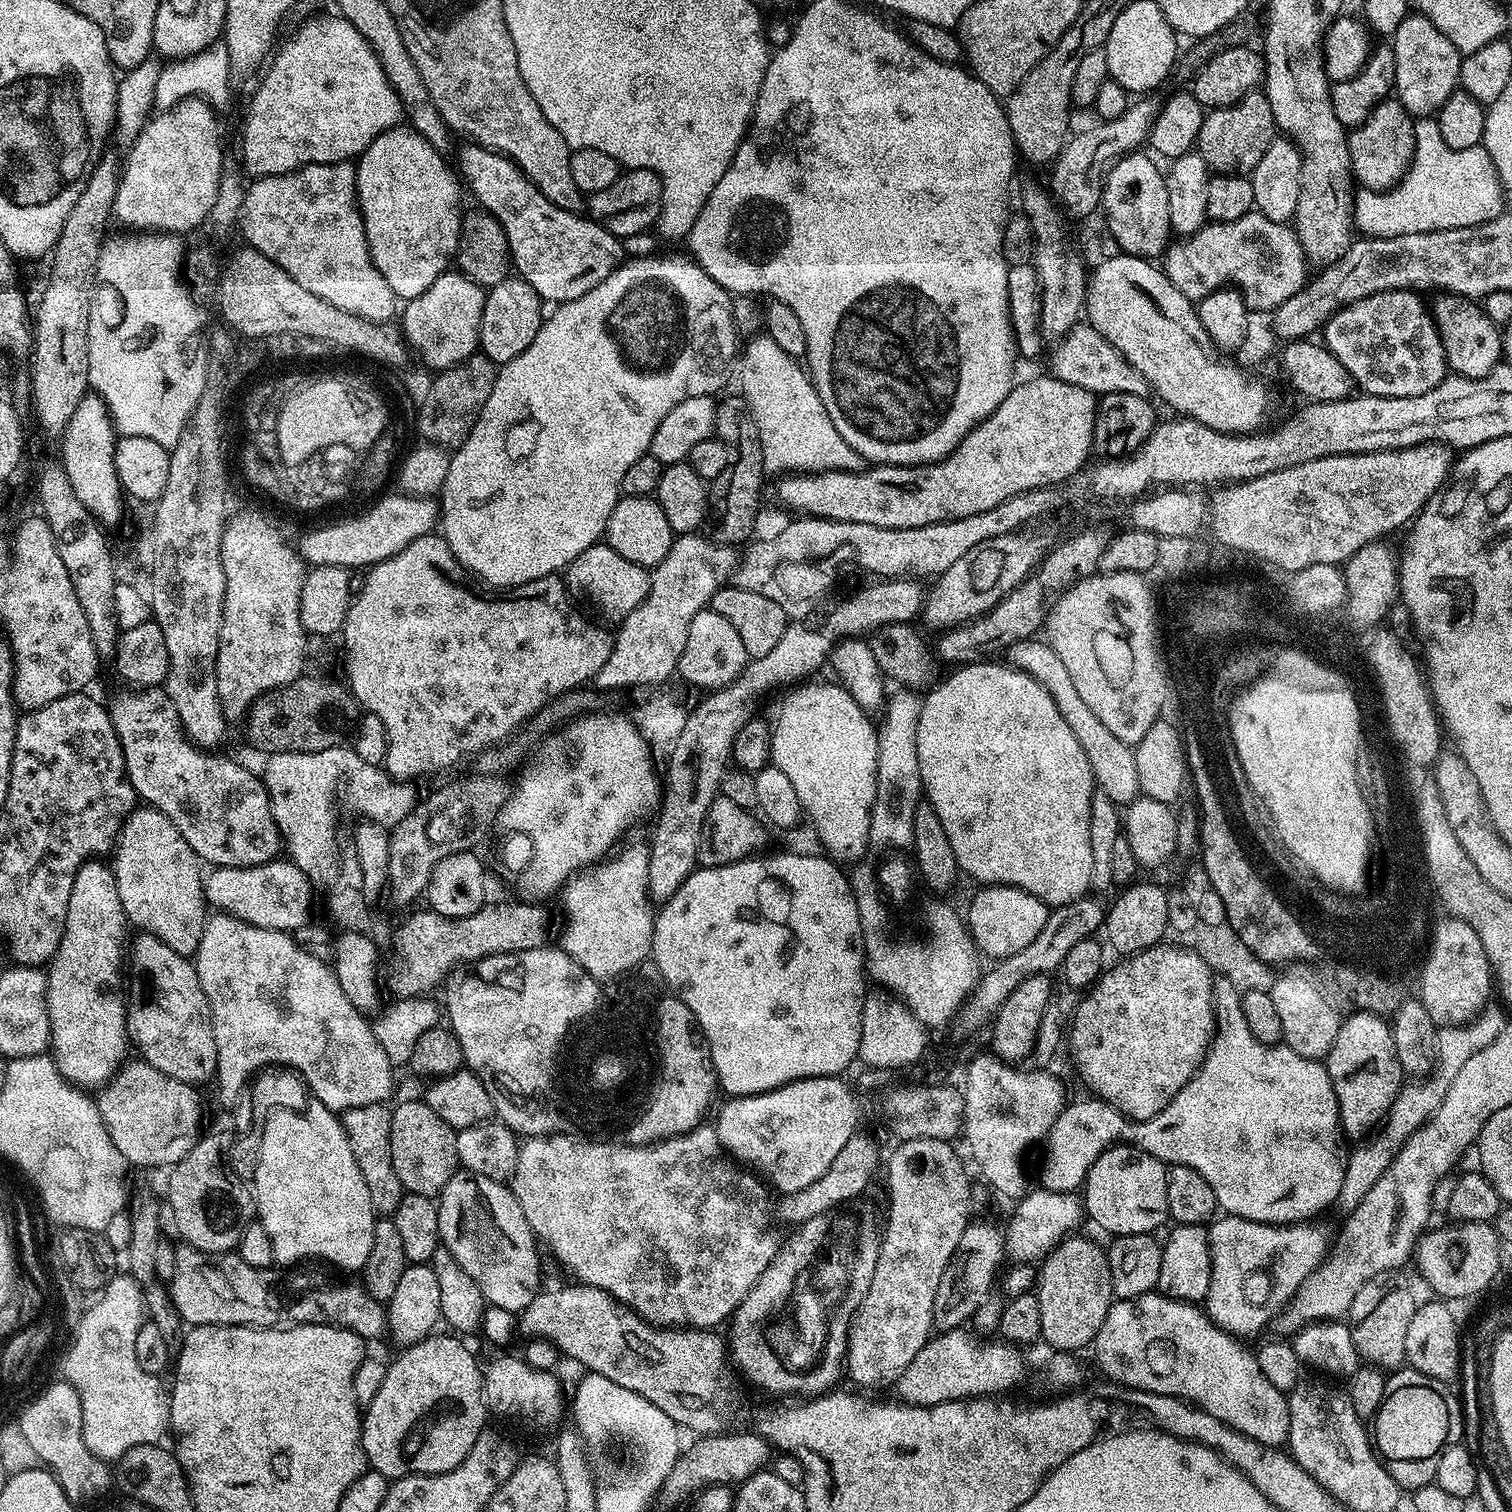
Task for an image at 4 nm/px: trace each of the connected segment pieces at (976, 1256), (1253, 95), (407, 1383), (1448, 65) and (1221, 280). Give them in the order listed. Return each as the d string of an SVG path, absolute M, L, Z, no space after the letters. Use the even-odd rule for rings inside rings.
M984 1220L978 1221L977 1224L976 1221L968 1223L966 1230L962 1234L962 1238L958 1238L958 1246L954 1250L954 1254L950 1258L946 1270L942 1274L942 1282L938 1282L938 1294L934 1298L934 1310L932 1311L933 1325L940 1330L964 1328L967 1325L967 1320L983 1306L984 1299L988 1296L988 1291L991 1288L993 1291L994 1285L998 1280L998 1273L1005 1263L1003 1260L1006 1260L1005 1233L1001 1229L999 1232L994 1225L987 1224Z
M1253 90L1230 106L1211 109L1202 122L1195 147L1213 173L1239 176L1250 174L1254 166L1262 162L1262 154L1266 154L1270 142L1277 136L1268 96L1262 90Z
M429 1334L423 1340L419 1340L417 1344L409 1344L403 1349L404 1352L396 1361L391 1361L386 1370L386 1378L382 1382L382 1387L378 1389L378 1395L374 1397L374 1402L370 1402L363 1409L362 1419L360 1421L360 1441L364 1447L364 1453L368 1459L371 1471L381 1472L382 1475L389 1478L399 1478L402 1476L418 1475L433 1476L434 1474L442 1474L454 1470L462 1462L462 1458L466 1458L466 1454L470 1454L470 1446L474 1446L474 1442L478 1442L478 1434L482 1434L486 1430L484 1419L490 1416L490 1411L484 1401L484 1377L482 1375L482 1364L476 1361L476 1356L463 1344L461 1337L456 1334L448 1334L452 1336L436 1336L437 1334Z
M1409 14L1395 34L1390 38L1392 49L1394 50L1394 66L1396 67L1396 87L1394 89L1395 99L1400 101L1402 107L1408 111L1413 118L1428 118L1439 112L1440 107L1450 98L1450 94L1457 91L1460 82L1460 62L1462 53L1430 22L1430 18L1419 14Z
M1255 210L1247 212L1234 222L1209 222L1190 236L1173 239L1162 256L1162 267L1170 282L1174 282L1174 286L1178 286L1178 290L1182 290L1188 300L1198 302L1211 292L1232 285L1244 295L1244 305L1247 308L1253 313L1264 314L1271 313L1273 308L1286 302L1286 298L1294 298L1294 294L1304 288L1310 276L1310 264L1295 231L1288 224L1270 222L1270 218Z

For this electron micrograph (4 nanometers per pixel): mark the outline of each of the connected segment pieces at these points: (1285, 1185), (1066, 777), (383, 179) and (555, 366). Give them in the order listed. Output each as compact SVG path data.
M1217 975L1213 979L1212 1012L1216 1016L1216 1026L1212 1033L1212 1042L1208 1045L1208 1052L1204 1055L1204 1060L1200 1063L1195 1074L1186 1082L1186 1086L1182 1086L1182 1090L1178 1090L1175 1098L1161 1112L1154 1114L1154 1118L1129 1120L1114 1106L1110 1106L1105 1100L1099 1098L1076 1100L1073 1104L1071 1101L1065 1106L1058 1114L1054 1126L1046 1137L1048 1149L1044 1152L1044 1165L1040 1168L1040 1180L1044 1183L1041 1184L1043 1191L1075 1193L1083 1185L1084 1179L1088 1177L1090 1166L1094 1166L1097 1158L1108 1148L1125 1143L1133 1148L1141 1148L1146 1154L1161 1160L1165 1166L1185 1164L1198 1170L1198 1174L1202 1174L1202 1178L1206 1178L1206 1182L1210 1182L1217 1205L1229 1216L1246 1218L1259 1224L1298 1224L1316 1218L1312 1216L1326 1211L1331 1204L1333 1207L1340 1198L1346 1156L1345 1153L1340 1153L1340 1140L1342 1141L1340 1106L1334 1092L1334 1086L1330 1082L1328 1069L1319 1060L1302 1058L1302 1054L1294 1054L1294 1050L1290 1050L1288 1045L1283 1042L1265 1042L1260 1037L1255 1036L1250 1030L1250 1026L1246 1026L1246 1014L1242 1014L1242 1006L1240 1005L1241 995L1240 989L1235 988L1226 977Z
M977 662L974 664L966 664L957 667L940 685L937 683L929 696L923 697L921 706L921 717L918 718L918 768L921 770L921 782L923 784L923 795L926 797L927 803L934 806L934 810L938 813L938 818L942 821L942 827L946 829L946 838L950 838L950 846L954 850L954 858L956 859L957 869L961 873L964 872L968 876L973 876L976 880L981 880L981 885L989 884L1005 884L1011 888L1020 888L1024 892L1034 894L1034 898L1038 898L1043 904L1049 905L1052 908L1061 908L1063 904L1069 904L1075 900L1079 900L1082 896L1089 895L1092 888L1092 867L1094 866L1094 854L1090 854L1090 808L1091 798L1094 791L1094 781L1092 771L1090 770L1090 762L1086 762L1086 754L1082 750L1082 746L1078 746L1078 738L1074 738L1074 730L1070 730L1070 726L1066 726L1066 718L1062 718L1062 714L1058 712L1058 706L1054 702L1054 698L1043 688L1039 681L1030 677L1024 671L1020 671L1017 667L1013 667L1011 663L1004 664L988 664L992 662Z
M397 126L387 128L381 136L374 138L356 164L356 198L364 219L368 253L382 278L390 282L390 290L394 290L396 297L404 302L422 294L434 278L449 271L456 247L460 245L462 184L457 173L452 173L444 160L447 159L441 152L434 150L434 146L430 146L430 142L426 142L426 138L411 126Z
M653 254L627 259L594 290L582 298L559 305L556 313L541 323L534 342L530 342L518 358L499 365L494 390L490 390L490 398L486 398L486 406L482 406L482 414L478 422L474 422L474 430L470 430L466 442L451 453L446 482L438 493L438 528L461 569L468 571L469 568L478 579L493 584L496 590L511 590L543 576L563 573L568 564L582 554L582 550L603 537L610 514L622 495L622 478L628 467L651 449L658 422L662 422L678 402L699 396L715 397L716 391L727 382L728 363L738 356L733 297L699 268L695 260L684 256Z

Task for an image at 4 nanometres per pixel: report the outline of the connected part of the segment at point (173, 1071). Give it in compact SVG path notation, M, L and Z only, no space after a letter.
M141 931L140 937L132 944L132 949L127 949L126 952L126 964L136 971L136 976L140 980L136 980L132 984L132 992L136 997L131 1001L130 999L126 1004L126 1015L128 1018L128 1035L134 1048L137 1048L139 1059L145 1060L150 1066L154 1066L154 1070L162 1070L162 1074L170 1074L170 1078L178 1078L178 1082L186 1082L193 1086L201 1086L213 1079L216 1074L216 1059L218 1058L218 1050L214 1046L214 1026L212 1025L212 1011L210 1010L210 1002L206 998L206 994L202 990L202 982L198 982L198 974L196 973L196 965L191 959L182 954L178 954L177 950L172 950L170 946L160 941L156 936L152 936L151 933Z

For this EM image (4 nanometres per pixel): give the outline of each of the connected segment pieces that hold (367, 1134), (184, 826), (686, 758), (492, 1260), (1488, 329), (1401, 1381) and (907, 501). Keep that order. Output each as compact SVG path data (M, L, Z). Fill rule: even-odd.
M387 1103L358 1106L342 1113L344 1132L354 1150L358 1170L362 1170L362 1178L366 1178L366 1187L370 1189L370 1202L380 1214L395 1213L398 1202L402 1202L405 1194L402 1182L398 1182L398 1174L394 1174L394 1162L390 1158L391 1121L392 1108Z
M163 687L145 688L143 690L132 690L129 696L124 696L121 700L116 700L110 704L110 715L112 717L112 725L118 734L118 742L122 746L122 754L124 755L124 769L128 772L128 780L132 784L132 789L136 792L137 797L145 805L156 808L166 816L176 826L176 829L182 834L182 838L188 842L188 845L197 854L199 859L208 866L219 868L249 868L254 865L266 864L275 859L282 848L281 833L272 818L272 806L268 802L268 791L264 789L264 781L259 775L256 776L248 768L243 768L240 764L235 764L228 756L215 756L215 751L205 750L203 747L197 746L186 735L182 722L178 718L178 710L174 706L174 702L168 696L167 691Z
M835 605L829 612L822 630L818 630L807 621L789 621L786 630L783 631L781 641L774 649L762 658L751 659L744 668L742 674L735 682L726 687L715 689L695 707L689 709L689 714L684 723L682 733L678 737L674 752L666 759L668 770L666 772L666 790L662 792L660 805L657 811L658 826L654 830L654 836L650 839L650 878L648 879L649 893L660 902L668 900L681 888L685 878L695 871L697 867L697 844L701 836L702 822L705 821L706 811L720 794L721 780L727 772L733 748L734 738L746 722L752 720L755 715L756 699L784 684L790 684L798 678L802 678L827 663L828 655L832 647L840 640L840 609Z
M458 1170L440 1191L436 1209L441 1245L448 1248L450 1254L458 1258L458 1266L462 1266L462 1270L466 1270L466 1274L470 1274L470 1278L478 1282L478 1290L482 1290L488 1304L502 1306L502 1310L519 1314L526 1306L530 1306L530 1302L534 1302L536 1293L542 1288L541 1249L538 1247L536 1235L530 1230L530 1222L526 1222L526 1214L522 1214L522 1206L518 1206L518 1198L507 1183L486 1178L486 1174Z
M1440 294L1435 297L1434 319L1436 329L1440 331L1444 356L1448 367L1455 375L1471 380L1481 380L1501 363L1504 341L1501 329L1485 314L1479 303L1462 296Z
M1404 1366L1388 1376L1388 1385L1382 1406L1374 1417L1374 1447L1386 1470L1402 1490L1415 1490L1435 1481L1438 1474L1438 1462L1450 1438L1464 1435L1464 1413L1457 1393L1447 1384L1438 1382L1418 1370Z
M1051 374L1036 376L1025 384L1017 383L1008 392L1008 396L1002 401L986 419L973 428L966 438L954 451L943 460L937 460L930 464L881 464L879 466L865 467L863 472L806 472L803 474L784 474L776 484L776 496L792 511L792 514L803 514L808 518L819 518L821 520L841 520L842 522L858 522L869 524L879 528L917 528L918 526L930 526L941 524L944 520L957 520L958 518L970 518L970 514L982 514L982 510L990 510L990 506L998 506L998 502L1006 502L1006 498L1016 496L1020 492L1029 492L1035 488L1046 488L1049 486L1063 485L1063 480L1068 480L1084 463L1087 465L1088 452L1093 451L1092 431L1096 425L1096 409L1098 400L1093 393L1082 390L1078 386L1070 386L1066 382L1057 380Z

